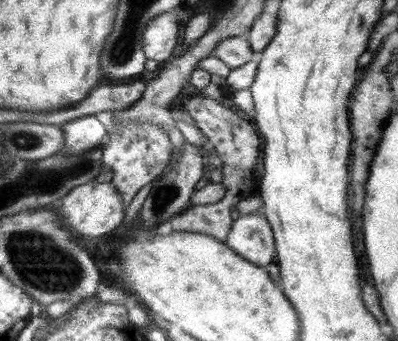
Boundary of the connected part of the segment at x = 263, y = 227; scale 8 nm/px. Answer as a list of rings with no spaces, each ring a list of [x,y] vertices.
[[[262,210],[240,215],[234,220],[224,243],[242,259],[262,268],[276,256],[273,230]]]

